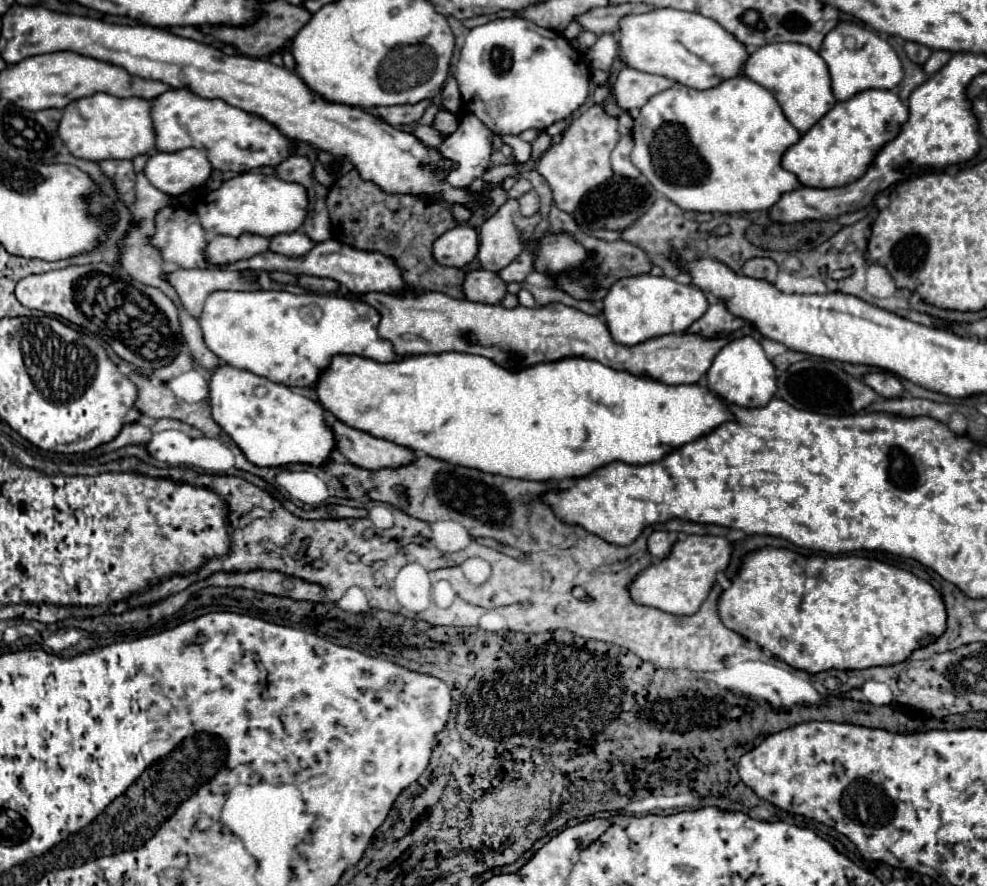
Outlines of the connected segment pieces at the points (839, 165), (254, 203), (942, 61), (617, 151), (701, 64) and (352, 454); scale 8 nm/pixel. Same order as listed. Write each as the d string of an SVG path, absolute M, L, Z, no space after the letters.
M867 89L853 95L847 101L837 103L827 115L823 115L801 139L791 145L781 165L789 173L795 173L805 187L843 187L857 181L877 151L897 137L901 125L907 121L909 111L893 91Z
M243 173L225 181L217 191L211 191L195 207L205 231L213 235L239 237L241 233L257 233L261 237L275 237L281 233L293 233L305 221L305 209L309 205L305 189L277 177L259 173Z
M933 51L933 53L931 53L931 57L923 63L923 71L925 71L927 75L937 73L941 67L945 67L945 65L949 63L951 55L953 55L951 51Z
M631 135L621 137L621 141L617 143L617 147L613 149L613 153L611 153L611 165L613 165L613 171L617 175L623 175L623 177L639 177L641 175L639 169L629 159L631 149L633 149Z
M653 9L641 15L625 15L619 21L619 51L625 65L631 69L641 69L643 73L657 73L661 77L669 77L681 85L693 89L711 89L725 79L737 77L743 73L743 65L747 61L745 47L735 41L719 23L699 13L677 11L677 9Z
M337 419L331 421L337 451L341 451L353 465L379 471L379 469L397 469L401 465L411 465L415 461L415 453L407 447L395 445L385 439L377 439L369 433L353 429Z

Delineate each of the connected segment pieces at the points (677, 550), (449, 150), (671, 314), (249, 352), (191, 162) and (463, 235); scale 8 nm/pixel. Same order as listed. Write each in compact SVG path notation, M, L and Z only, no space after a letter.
M689 535L683 541L677 541L673 545L673 551L671 551L669 557L665 557L663 561L655 563L649 569L639 573L639 577L631 583L631 597L641 605L651 605L651 607L657 607L657 609L661 609L665 613L671 613L671 615L693 615L693 613L697 613L701 603L711 593L711 587L715 585L717 573L727 571L727 567L731 563L731 555L733 555L733 541L729 541L727 537Z
M473 113L461 117L459 129L445 137L439 151L443 157L459 163L447 177L453 187L469 187L489 167L493 133Z
M625 277L609 289L603 299L605 323L611 331L613 341L619 345L639 345L649 337L661 337L669 333L683 333L693 321L697 321L707 309L707 299L701 289L681 285L669 277Z
M215 291L207 297L199 325L203 331L205 345L227 365L235 369L245 369L267 377L275 383L289 387L315 387L319 373L327 367L333 355L361 355L379 363L401 361L405 357L397 355L389 341L377 335L377 325L381 313L367 305L365 301L351 301L341 295L293 295L287 291Z
M187 147L177 153L155 153L145 165L145 177L159 191L179 197L207 183L213 167L205 153Z
M465 223L449 229L449 233L443 233L433 245L435 259L441 265L451 267L465 267L467 263L471 263L477 255L477 249L479 249L479 235L473 227Z

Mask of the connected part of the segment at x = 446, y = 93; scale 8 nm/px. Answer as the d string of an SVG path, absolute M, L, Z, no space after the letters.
M451 75L441 91L441 103L447 111L451 113L457 113L461 107L463 107L463 99L461 99L461 93L459 93L459 85L457 85L457 79Z

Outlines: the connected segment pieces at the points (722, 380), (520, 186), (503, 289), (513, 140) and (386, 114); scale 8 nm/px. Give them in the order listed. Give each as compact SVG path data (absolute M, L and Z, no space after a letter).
M747 335L741 339L733 339L715 355L713 365L705 375L705 385L727 403L733 403L745 409L757 409L761 405L767 405L777 391L775 367L765 357L761 343L755 337Z
M519 179L511 189L509 189L509 197L511 199L519 199L521 195L525 195L527 191L531 191L531 183L527 179Z
M485 269L469 271L463 283L465 297L469 301L487 303L487 305L499 305L503 297L507 295L507 283L501 281L497 273L489 273Z
M501 135L501 141L505 145L511 145L513 155L517 157L517 163L529 161L529 157L531 157L531 143L527 143L527 141L523 141L523 139L515 137L515 135Z
M419 101L417 105L395 105L395 107L375 107L373 113L383 117L387 123L395 127L409 125L413 121L419 121L425 113L425 109L431 105L431 101Z

